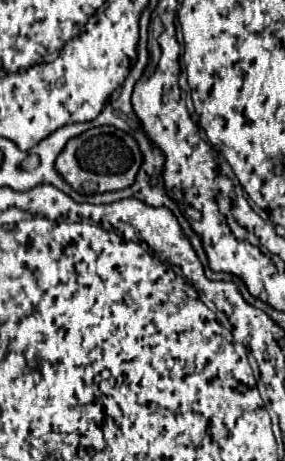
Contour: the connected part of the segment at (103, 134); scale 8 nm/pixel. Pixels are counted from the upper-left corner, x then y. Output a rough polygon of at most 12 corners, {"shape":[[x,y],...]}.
{"shape":[[95,127],[71,139],[55,167],[75,191],[135,183],[133,135]]}

